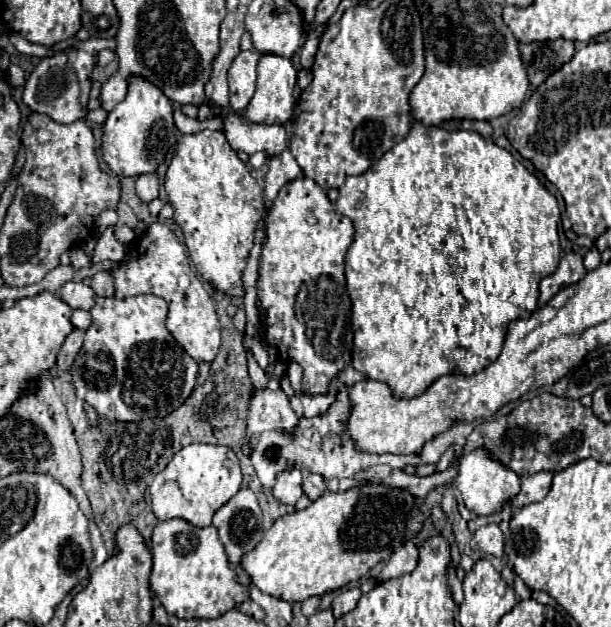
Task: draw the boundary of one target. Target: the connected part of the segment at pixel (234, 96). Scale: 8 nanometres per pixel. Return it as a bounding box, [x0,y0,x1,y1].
[228,52,260,112]

